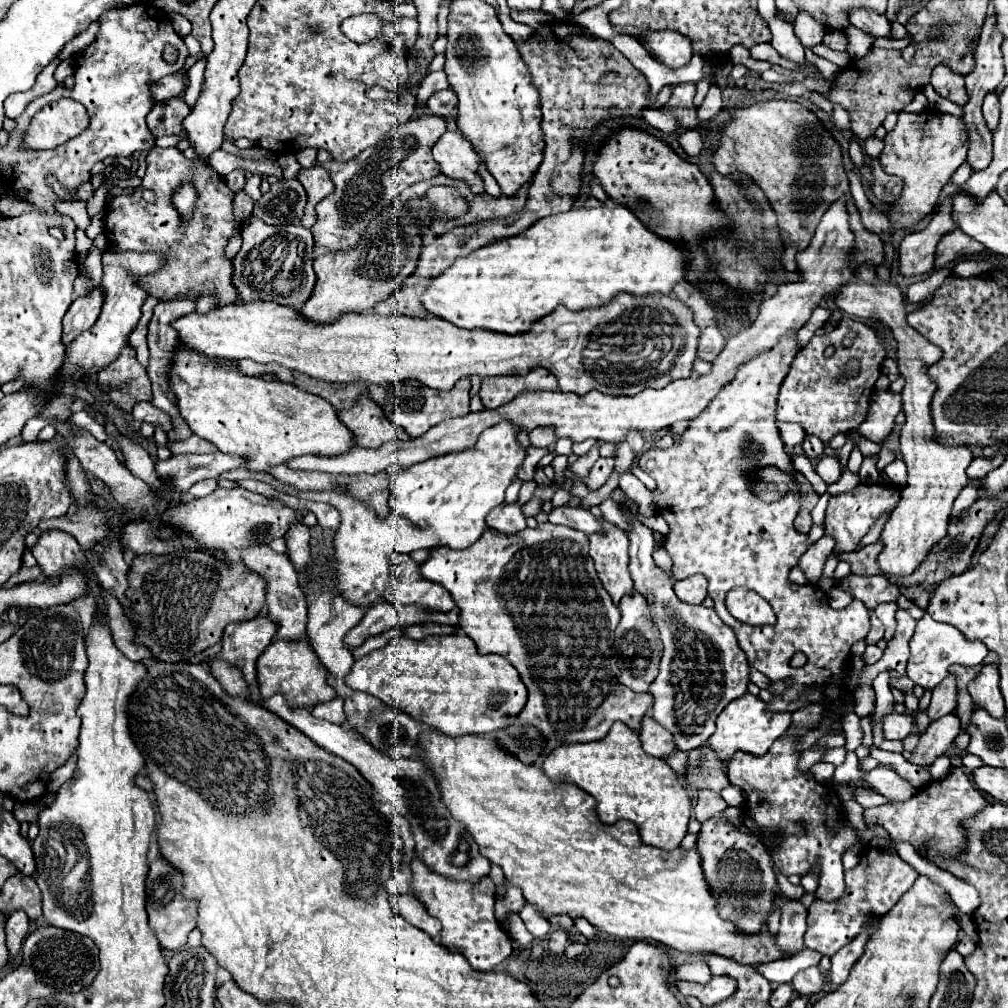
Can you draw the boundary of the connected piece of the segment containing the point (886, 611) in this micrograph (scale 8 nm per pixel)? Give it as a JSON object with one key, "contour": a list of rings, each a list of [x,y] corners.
{"contour":[[[889,602],[889,604],[881,604],[875,608],[875,614],[877,618],[883,622],[885,626],[885,640],[889,642],[895,634],[895,612],[897,612],[897,604],[895,602]]]}

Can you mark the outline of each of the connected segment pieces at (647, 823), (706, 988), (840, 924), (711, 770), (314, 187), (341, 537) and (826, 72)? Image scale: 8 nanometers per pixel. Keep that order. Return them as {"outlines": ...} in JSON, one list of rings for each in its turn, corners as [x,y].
{"outlines":[[[[615,722],[609,734],[597,742],[589,744],[563,744],[561,748],[553,748],[553,752],[547,754],[543,762],[543,770],[547,770],[549,780],[553,784],[575,784],[587,794],[591,794],[597,800],[597,814],[603,824],[615,824],[617,820],[631,820],[637,824],[641,840],[649,846],[657,846],[661,850],[673,850],[681,844],[681,840],[687,834],[687,824],[691,818],[691,798],[677,778],[677,774],[671,770],[671,766],[665,760],[657,760],[643,752],[639,734],[633,732],[623,722]]],[[[713,976],[707,984],[673,980],[671,986],[675,986],[681,996],[699,998],[703,1006],[713,1006],[713,1004],[729,998],[737,990],[737,982],[731,976]]],[[[863,848],[859,856],[859,864],[851,870],[845,870],[845,896],[841,900],[823,902],[815,900],[809,906],[807,914],[807,932],[805,932],[805,946],[823,954],[833,956],[837,954],[861,928],[865,928],[865,916],[885,916],[897,900],[905,894],[909,886],[913,886],[919,874],[907,862],[903,862],[897,854],[885,852],[881,848]]],[[[697,748],[689,752],[689,766],[687,766],[685,780],[693,788],[699,788],[699,790],[709,788],[713,792],[721,792],[725,786],[729,786],[725,768],[721,766],[721,762],[717,760],[711,748]]],[[[313,166],[309,170],[301,168],[297,172],[297,180],[303,184],[303,188],[307,190],[307,196],[309,196],[301,224],[305,228],[311,228],[315,224],[315,206],[317,206],[317,202],[323,200],[325,196],[329,196],[333,192],[335,184],[331,182],[331,176],[323,166]]],[[[507,420],[481,432],[475,446],[445,456],[429,458],[409,468],[393,472],[389,477],[389,518],[377,518],[377,514],[357,502],[349,494],[335,491],[299,491],[265,472],[249,472],[237,468],[221,474],[223,480],[259,480],[276,490],[314,502],[331,504],[341,514],[341,524],[335,530],[335,552],[331,574],[337,584],[339,596],[359,608],[367,608],[379,596],[383,596],[389,583],[387,558],[391,552],[411,554],[421,548],[449,546],[463,550],[477,542],[485,532],[485,516],[505,500],[507,486],[515,480],[517,468],[525,458],[525,450],[517,442],[515,426]]],[[[811,48],[805,49],[805,58],[807,61],[815,64],[822,73],[824,79],[833,81],[840,73],[840,68],[832,62],[816,55]]]]}

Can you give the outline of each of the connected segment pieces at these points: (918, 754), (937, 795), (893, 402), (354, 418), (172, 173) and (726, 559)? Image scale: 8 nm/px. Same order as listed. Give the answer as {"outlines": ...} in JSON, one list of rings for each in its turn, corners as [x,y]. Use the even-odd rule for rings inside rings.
{"outlines":[[[[947,714],[939,720],[933,720],[929,730],[919,738],[919,744],[911,752],[909,762],[921,768],[929,768],[939,756],[943,756],[949,750],[959,732],[961,732],[961,722],[955,714]]],[[[951,768],[947,778],[933,780],[907,802],[887,802],[883,806],[863,810],[863,820],[867,826],[883,826],[895,840],[911,842],[921,856],[941,854],[955,858],[965,848],[965,830],[961,828],[961,820],[973,816],[987,804],[989,802],[973,788],[967,774],[961,768]]],[[[875,392],[869,404],[867,420],[855,432],[871,442],[885,442],[895,428],[895,416],[901,412],[901,393]]],[[[361,396],[353,408],[341,410],[339,420],[345,426],[349,426],[355,444],[363,448],[377,448],[397,438],[409,438],[407,432],[403,432],[391,420],[387,420],[383,410],[369,396]]],[[[155,146],[147,156],[147,174],[143,178],[143,184],[135,190],[131,196],[115,196],[107,204],[107,216],[105,216],[105,236],[109,242],[109,248],[113,252],[157,252],[165,256],[165,268],[161,272],[153,272],[153,276],[139,276],[137,284],[149,292],[149,296],[155,296],[163,302],[175,300],[175,298],[201,298],[201,296],[217,296],[217,306],[239,302],[237,290],[233,288],[233,266],[231,258],[225,256],[225,246],[229,238],[233,238],[237,232],[237,220],[233,216],[233,198],[235,192],[225,184],[225,178],[219,176],[211,166],[197,164],[195,160],[187,160],[177,148],[159,148]],[[183,184],[191,184],[197,190],[197,202],[193,206],[191,218],[183,218],[177,208],[173,206],[171,196],[175,190]],[[151,190],[155,194],[153,202],[143,200],[141,192]]],[[[785,336],[781,344],[775,344],[769,352],[763,352],[761,356],[745,362],[735,378],[721,388],[721,392],[711,400],[711,404],[691,420],[687,430],[683,432],[679,444],[667,448],[667,450],[647,450],[639,456],[639,466],[657,482],[657,490],[653,492],[653,506],[657,514],[665,518],[669,524],[669,534],[663,538],[663,548],[673,560],[673,578],[683,580],[693,574],[703,574],[709,580],[709,596],[715,602],[717,616],[733,628],[737,642],[741,644],[741,650],[745,652],[751,666],[755,666],[759,672],[763,672],[771,682],[777,680],[791,680],[791,686],[785,694],[775,696],[767,704],[767,712],[795,712],[799,708],[805,708],[809,704],[821,704],[823,706],[823,718],[821,720],[833,720],[829,730],[835,734],[843,732],[841,720],[847,712],[847,704],[851,702],[847,680],[851,674],[851,646],[867,636],[869,632],[869,610],[859,600],[853,600],[843,610],[833,610],[829,606],[829,598],[825,592],[819,592],[813,584],[793,584],[789,580],[789,572],[797,566],[799,558],[805,554],[805,550],[811,546],[807,534],[799,534],[793,528],[793,520],[801,508],[799,490],[789,490],[781,500],[777,502],[763,502],[759,500],[749,486],[751,472],[757,472],[765,466],[775,466],[781,472],[793,474],[795,468],[791,464],[789,452],[785,452],[785,444],[779,436],[777,428],[777,392],[789,374],[789,368],[793,364],[795,354],[799,352],[797,336]],[[745,586],[755,590],[759,596],[763,596],[777,620],[775,624],[765,626],[751,626],[735,620],[727,608],[725,608],[725,594],[735,588]],[[801,650],[807,656],[807,664],[803,668],[791,668],[789,660],[791,656]]]]}

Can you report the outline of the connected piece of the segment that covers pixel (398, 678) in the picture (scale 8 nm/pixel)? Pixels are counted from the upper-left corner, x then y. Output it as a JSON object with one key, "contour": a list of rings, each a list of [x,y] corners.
{"contour":[[[459,634],[429,636],[423,638],[423,642],[399,636],[383,648],[355,660],[349,676],[345,676],[345,684],[353,690],[361,690],[379,698],[387,706],[393,704],[397,710],[407,712],[411,718],[451,738],[463,734],[491,734],[499,728],[505,728],[515,722],[517,714],[527,702],[527,688],[521,682],[517,668],[513,668],[513,664],[509,664],[509,660],[499,654],[481,656],[475,642],[469,640],[469,636]]]}

